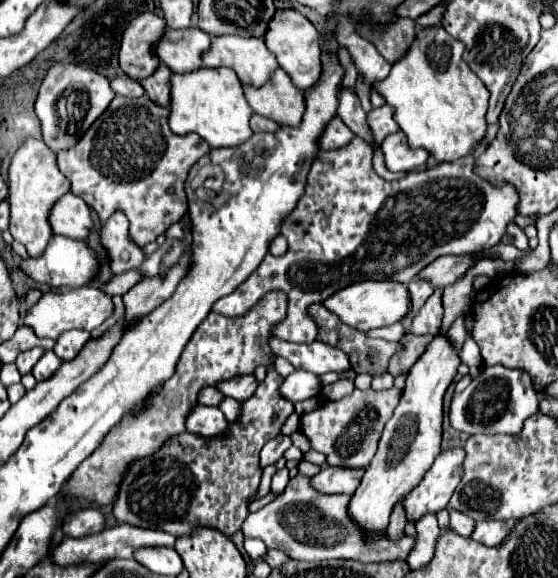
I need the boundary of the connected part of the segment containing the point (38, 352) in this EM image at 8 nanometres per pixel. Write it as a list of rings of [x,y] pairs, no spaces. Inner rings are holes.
[[[32,348],[32,350],[20,352],[20,356],[16,358],[16,366],[18,366],[20,374],[30,372],[30,370],[32,370],[32,366],[38,362],[38,358],[40,358],[44,352],[46,352],[44,348]]]

